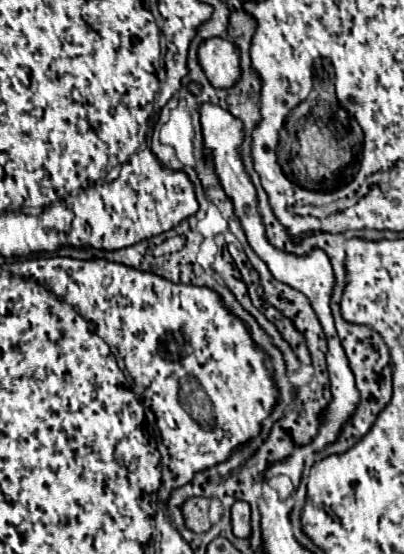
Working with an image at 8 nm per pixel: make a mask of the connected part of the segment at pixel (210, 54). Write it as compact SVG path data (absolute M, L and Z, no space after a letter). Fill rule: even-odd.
M211 37L199 47L199 65L213 87L233 87L241 75L239 51L223 37Z

